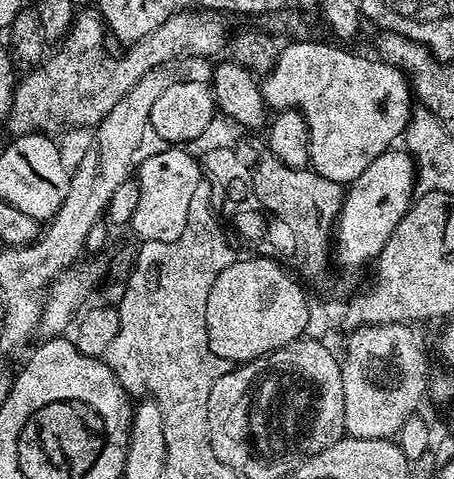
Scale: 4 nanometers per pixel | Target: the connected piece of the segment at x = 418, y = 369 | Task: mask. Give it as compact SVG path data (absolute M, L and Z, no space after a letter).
M385 325L383 327L361 327L351 332L348 348L342 351L340 364L340 394L344 405L344 430L363 439L392 439L399 436L404 422L417 414L419 405L426 399L430 370L424 347L408 325Z

